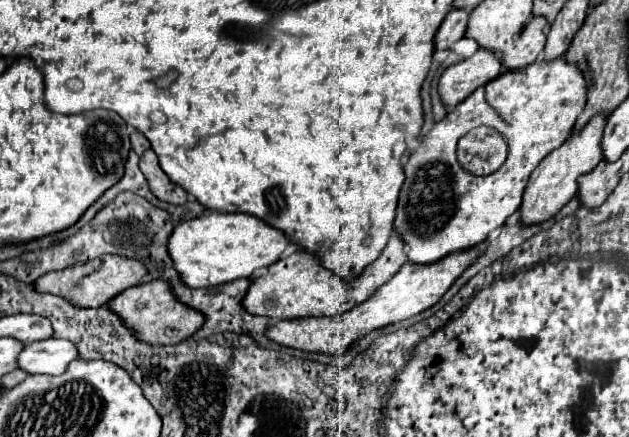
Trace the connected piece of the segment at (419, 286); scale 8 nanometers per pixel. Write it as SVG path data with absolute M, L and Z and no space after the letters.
M473 246L461 252L453 252L451 256L445 256L437 262L431 264L415 264L415 262L405 262L401 270L385 282L371 298L365 302L357 304L345 314L339 316L319 316L319 318L297 318L297 320L285 320L285 322L275 322L269 330L267 336L281 344L281 346L291 346L291 348L301 348L305 352L325 352L325 354L341 354L345 352L355 340L365 336L367 332L375 328L383 328L387 324L405 320L409 316L415 316L433 304L441 300L441 296L451 288L451 284L481 256L481 248Z

